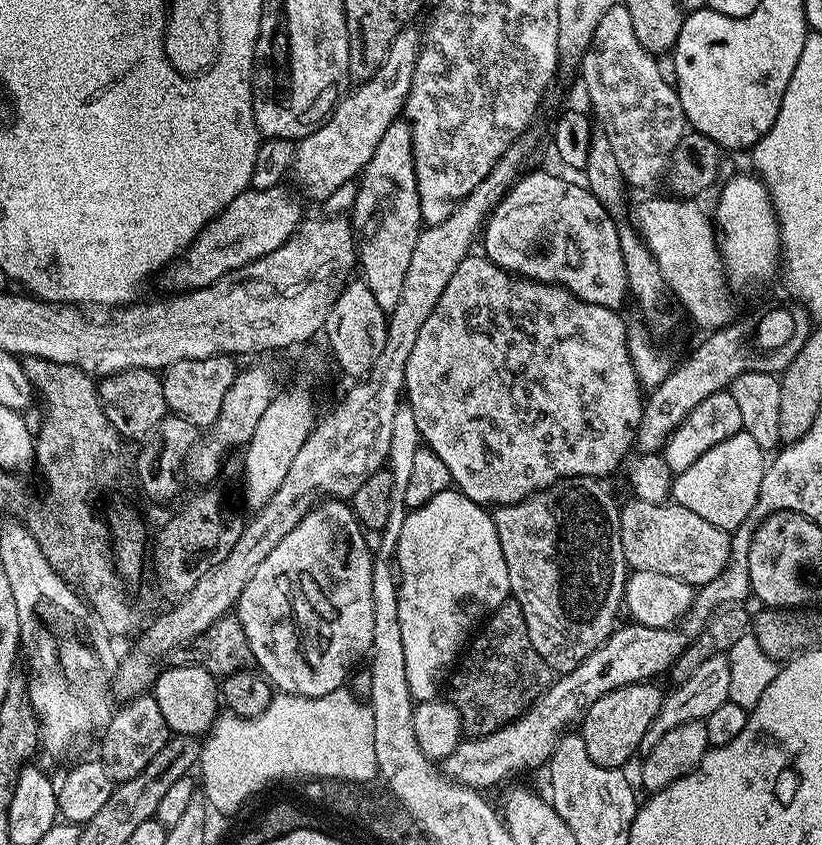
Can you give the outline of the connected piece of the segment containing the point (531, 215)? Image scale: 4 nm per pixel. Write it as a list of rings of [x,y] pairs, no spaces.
[[[532,172],[529,176],[521,175],[505,192],[503,200],[492,209],[482,228],[482,252],[499,268],[505,268],[523,279],[536,280],[540,284],[557,284],[586,302],[620,310],[630,293],[616,226],[617,221],[583,183],[563,180],[552,172]]]

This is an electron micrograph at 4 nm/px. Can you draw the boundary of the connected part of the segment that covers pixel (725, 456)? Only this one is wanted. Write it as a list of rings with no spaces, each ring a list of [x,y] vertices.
[[[746,431],[732,435],[718,448],[699,456],[686,470],[673,477],[671,499],[689,508],[714,526],[733,532],[749,516],[761,489],[766,454]]]

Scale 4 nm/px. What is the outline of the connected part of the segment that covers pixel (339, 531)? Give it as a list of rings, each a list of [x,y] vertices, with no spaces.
[[[325,499],[311,508],[302,522],[266,554],[262,566],[258,566],[250,582],[246,582],[240,595],[238,619],[248,639],[255,667],[273,689],[290,696],[330,694],[345,687],[350,673],[357,667],[355,664],[371,653],[374,638],[373,549],[368,548],[364,536],[365,529],[345,501]]]

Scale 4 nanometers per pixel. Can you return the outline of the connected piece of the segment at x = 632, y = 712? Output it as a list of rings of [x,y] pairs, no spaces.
[[[639,682],[615,688],[610,690],[610,694],[602,694],[602,698],[598,698],[598,702],[594,702],[594,706],[585,712],[578,734],[586,742],[590,758],[594,758],[598,766],[620,770],[631,756],[637,755],[643,735],[659,714],[662,692],[655,686],[652,682]]]

